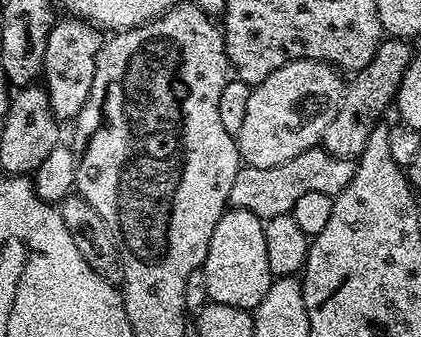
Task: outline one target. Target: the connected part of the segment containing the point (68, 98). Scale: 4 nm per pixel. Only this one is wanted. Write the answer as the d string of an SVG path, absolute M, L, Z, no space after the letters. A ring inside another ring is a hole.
M65 16L62 20L54 21L51 32L47 36L47 52L43 56L43 86L49 95L49 107L58 120L76 119L77 114L87 104L87 96L91 96L91 83L95 80L95 64L103 45L102 31L91 22L78 16Z

